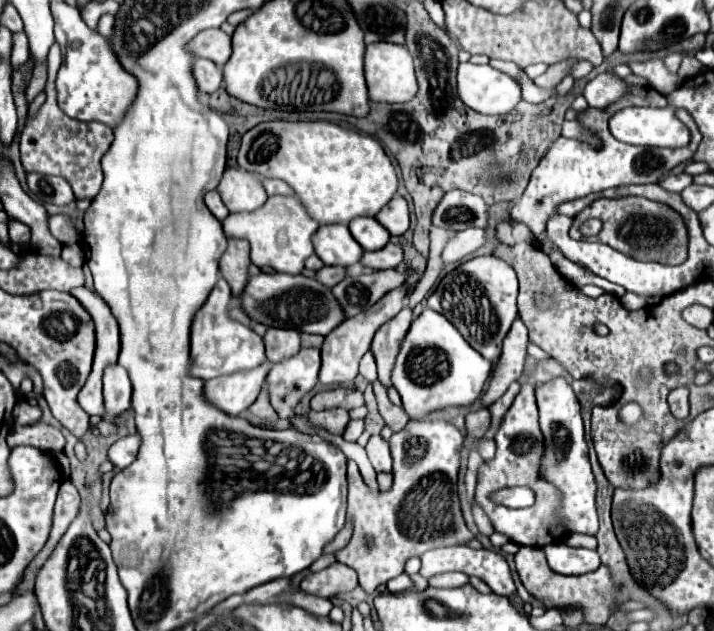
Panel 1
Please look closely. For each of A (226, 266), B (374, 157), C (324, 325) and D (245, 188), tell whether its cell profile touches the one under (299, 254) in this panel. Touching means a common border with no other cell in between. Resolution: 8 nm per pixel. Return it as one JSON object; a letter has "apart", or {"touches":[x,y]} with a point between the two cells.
{"A":{"touches":[246,241]},"B":{"touches":[305,211]},"C":{"touches":[287,273]},"D":{"touches":[250,210]}}

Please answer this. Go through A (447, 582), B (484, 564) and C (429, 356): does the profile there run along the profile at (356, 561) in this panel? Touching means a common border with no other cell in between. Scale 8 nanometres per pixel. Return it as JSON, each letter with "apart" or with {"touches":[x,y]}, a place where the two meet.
{"A":"apart","B":{"touches":[442,546]},"C":{"touches":[420,418]}}

